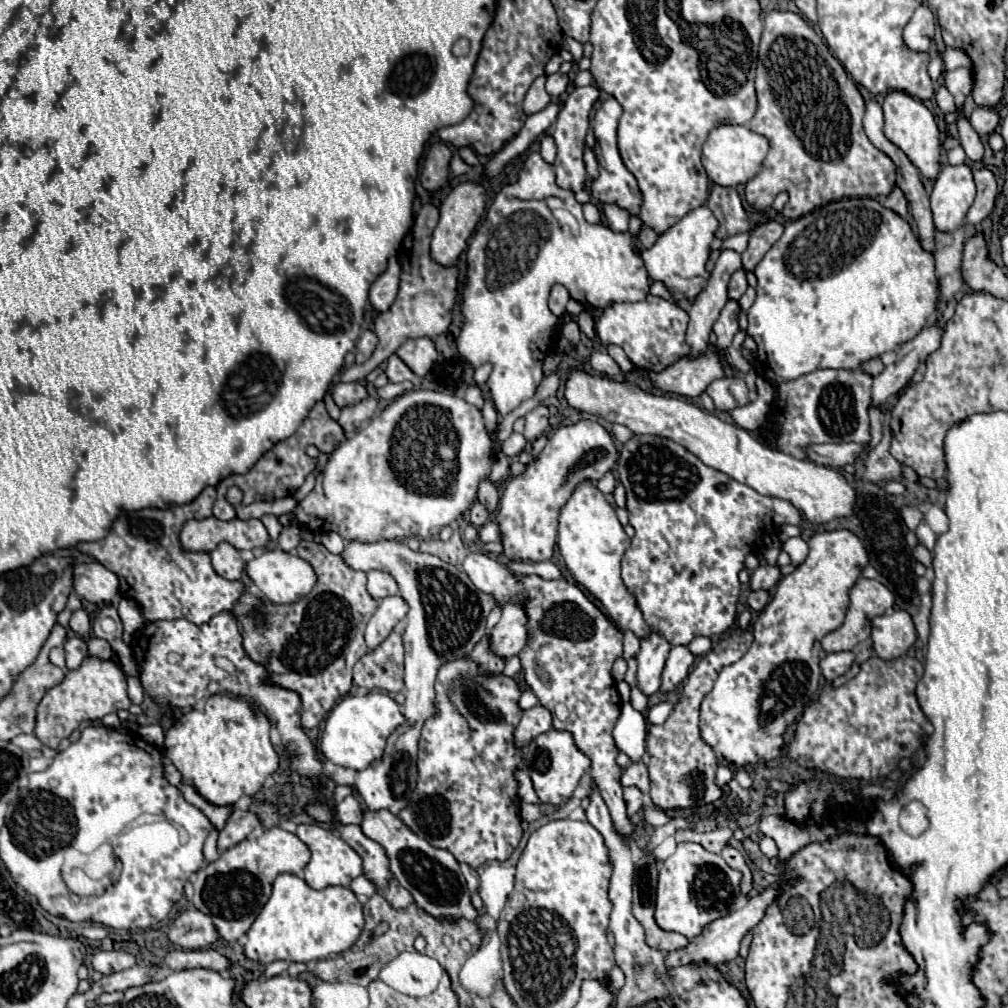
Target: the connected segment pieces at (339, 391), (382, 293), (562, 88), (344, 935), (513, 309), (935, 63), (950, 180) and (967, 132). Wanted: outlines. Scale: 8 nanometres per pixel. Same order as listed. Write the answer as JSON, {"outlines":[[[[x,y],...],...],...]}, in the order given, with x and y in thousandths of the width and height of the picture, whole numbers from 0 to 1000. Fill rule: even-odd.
{"outlines":[[[[335,380],[331,384],[329,394],[335,404],[343,404],[343,402],[353,402],[355,398],[361,398],[363,394],[367,394],[367,390],[359,380]]],[[[387,255],[383,269],[367,285],[367,299],[375,309],[379,307],[383,309],[389,303],[395,291],[395,281],[397,281],[397,261],[393,255]]],[[[550,72],[550,74],[544,74],[544,80],[542,80],[542,90],[554,98],[558,92],[562,92],[563,88],[563,82],[565,82],[565,76],[560,74],[560,72]]],[[[280,866],[272,874],[270,888],[246,922],[242,945],[246,951],[266,957],[270,953],[312,953],[343,943],[361,920],[359,898],[345,880],[323,880],[313,884],[290,866]]],[[[554,188],[554,197],[558,201],[550,199],[550,195],[546,195],[546,199],[516,199],[512,195],[494,191],[482,211],[482,217],[472,227],[464,243],[462,283],[458,289],[460,322],[454,334],[454,348],[470,364],[476,364],[480,360],[488,362],[482,384],[496,412],[504,412],[506,408],[516,404],[518,398],[528,396],[540,376],[540,356],[548,346],[556,322],[556,316],[544,307],[544,291],[550,281],[558,281],[565,289],[567,297],[589,307],[599,307],[609,299],[637,299],[645,287],[643,271],[635,253],[637,247],[643,247],[653,237],[649,229],[637,225],[633,231],[635,245],[629,247],[625,231],[609,231],[601,223],[581,221],[581,217],[577,215],[577,203],[569,197],[569,191]],[[550,203],[558,203],[558,207],[565,209],[571,215],[573,233],[569,233],[565,225],[556,225],[548,209],[546,213],[542,213],[542,207],[550,207]]],[[[929,53],[929,55],[923,59],[923,64],[921,64],[923,78],[925,78],[929,84],[933,82],[931,78],[933,78],[933,74],[935,74],[935,70],[937,70],[937,68],[935,68],[935,55],[933,55],[933,53]]],[[[938,164],[927,182],[923,193],[923,205],[927,223],[931,229],[946,231],[958,217],[958,211],[966,199],[968,186],[960,164]]],[[[952,114],[948,124],[950,124],[950,138],[954,140],[954,146],[956,146],[958,154],[960,154],[960,158],[962,160],[974,160],[974,156],[976,156],[976,142],[970,136],[970,132],[964,128],[962,120]]]]}

